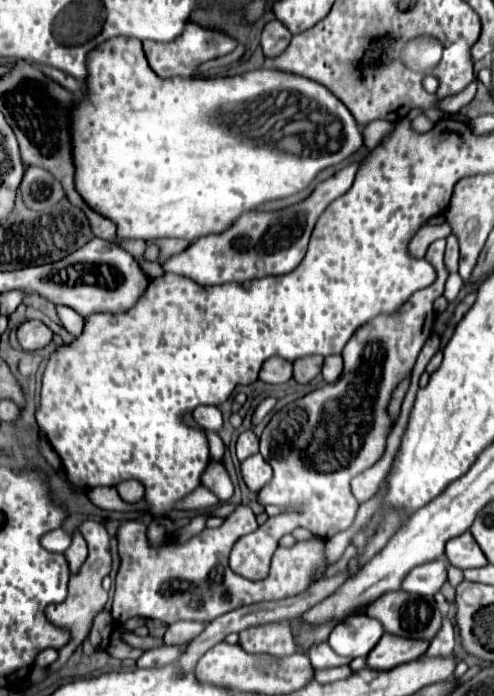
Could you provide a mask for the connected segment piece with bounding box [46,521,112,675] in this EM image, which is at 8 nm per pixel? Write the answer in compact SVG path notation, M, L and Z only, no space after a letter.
M84 521L84 529L82 529L80 533L82 533L82 537L84 537L86 543L88 543L88 559L84 561L80 573L74 575L74 577L70 577L66 601L64 601L64 603L58 603L58 605L50 605L50 609L46 609L46 617L48 617L48 621L50 621L52 625L70 631L70 643L58 649L58 659L48 667L48 675L56 673L56 671L70 659L70 655L76 651L76 647L82 645L84 637L88 635L88 629L90 629L90 625L92 625L94 615L96 615L100 609L104 609L106 599L108 599L108 593L102 589L102 579L104 579L106 575L110 575L110 571L112 571L110 535L108 535L106 527L104 527L102 523L96 523L96 521Z

